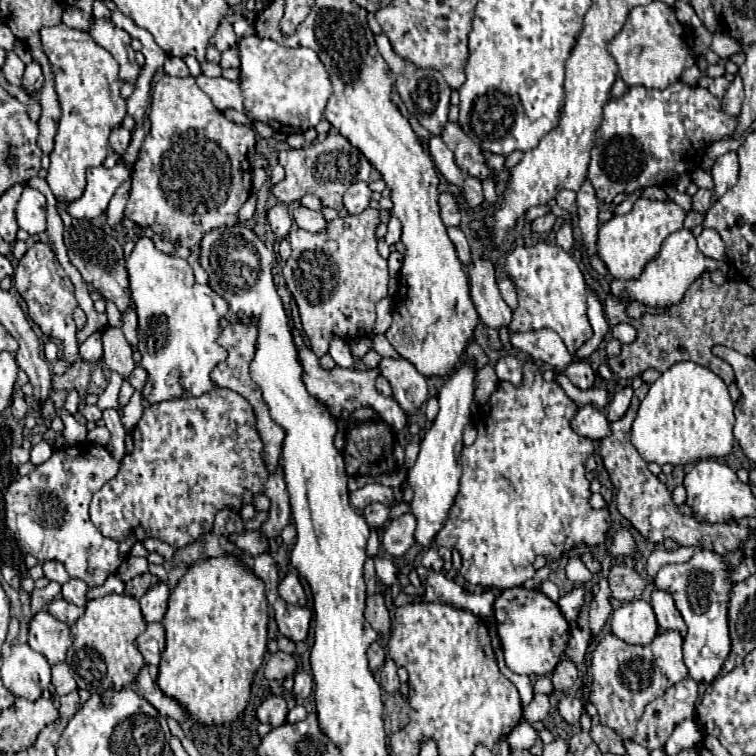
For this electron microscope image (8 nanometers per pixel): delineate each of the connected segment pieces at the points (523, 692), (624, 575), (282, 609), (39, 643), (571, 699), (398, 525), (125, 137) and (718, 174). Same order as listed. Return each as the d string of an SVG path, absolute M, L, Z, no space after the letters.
M497 650L495 652L495 656L497 656L497 666L499 666L499 670L519 688L519 696L521 696L521 704L523 704L523 708L531 702L531 698L533 698L533 686L531 686L531 678L529 676L521 676L521 674L515 674L515 672L511 672L507 666L505 666L505 660L503 660L503 652L501 650Z
M615 562L609 570L609 588L611 600L629 602L641 596L645 588L645 580L637 574L637 570L627 562Z
M277 598L273 604L275 610L275 620L283 636L291 638L293 642L301 642L309 634L309 624L311 624L311 610L309 608L299 608L293 604L287 604L285 600Z
M45 610L33 616L29 628L29 646L35 652L43 654L51 666L65 662L71 644L73 640L69 634L69 626L65 622L59 622Z
M563 696L559 702L559 714L571 726L579 724L581 710L583 710L583 704L581 704L581 698L577 698L577 696Z
M411 512L401 514L391 522L391 526L383 534L385 550L391 556L403 556L415 542L413 532L415 532L415 516Z
M123 126L115 128L115 130L111 132L111 136L109 136L109 144L111 144L111 148L113 148L117 154L123 154L123 152L127 150L129 140L131 140L131 132L125 130Z
M727 152L721 158L717 158L717 162L713 164L711 176L713 176L713 202L717 198L721 198L735 182L737 182L737 174L739 174L739 164L737 164L737 154L735 152Z

